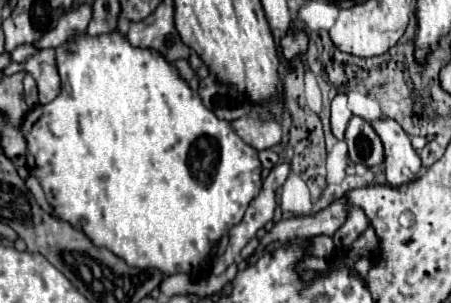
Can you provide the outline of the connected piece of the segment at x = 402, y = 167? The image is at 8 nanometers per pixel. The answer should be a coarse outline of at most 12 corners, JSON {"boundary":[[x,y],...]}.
{"boundary":[[391,118],[371,120],[391,186],[409,182],[421,158]]}

